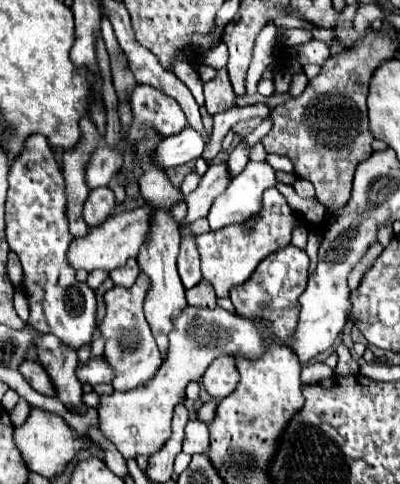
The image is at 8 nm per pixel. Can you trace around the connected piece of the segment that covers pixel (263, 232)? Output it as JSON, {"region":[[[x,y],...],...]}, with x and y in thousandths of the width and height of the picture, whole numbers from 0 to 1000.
{"region":[[[678,386],[658,399],[658,436],[638,457],[623,457],[618,465],[573,465],[548,473],[543,481],[498,486],[493,514],[503,523],[508,572],[533,589],[543,614],[568,614],[578,593],[603,589],[628,572],[648,539],[658,539],[693,514],[723,506],[728,477],[743,461],[753,461],[743,440],[728,436],[713,407],[688,386]]]}

